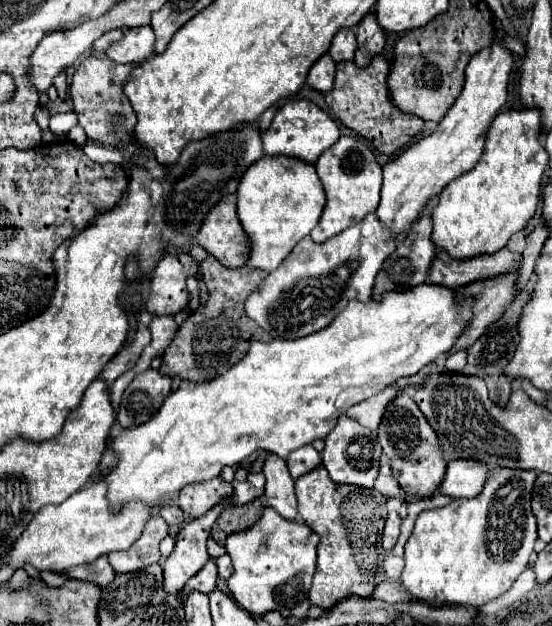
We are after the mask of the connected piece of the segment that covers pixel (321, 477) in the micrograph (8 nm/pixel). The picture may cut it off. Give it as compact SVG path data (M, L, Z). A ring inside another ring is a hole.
M323 465L297 479L299 515L321 537L317 547L317 573L309 591L313 605L329 609L347 595L369 597L373 585L383 581L385 551L381 547L381 533L387 517L385 501L375 489L333 483Z

